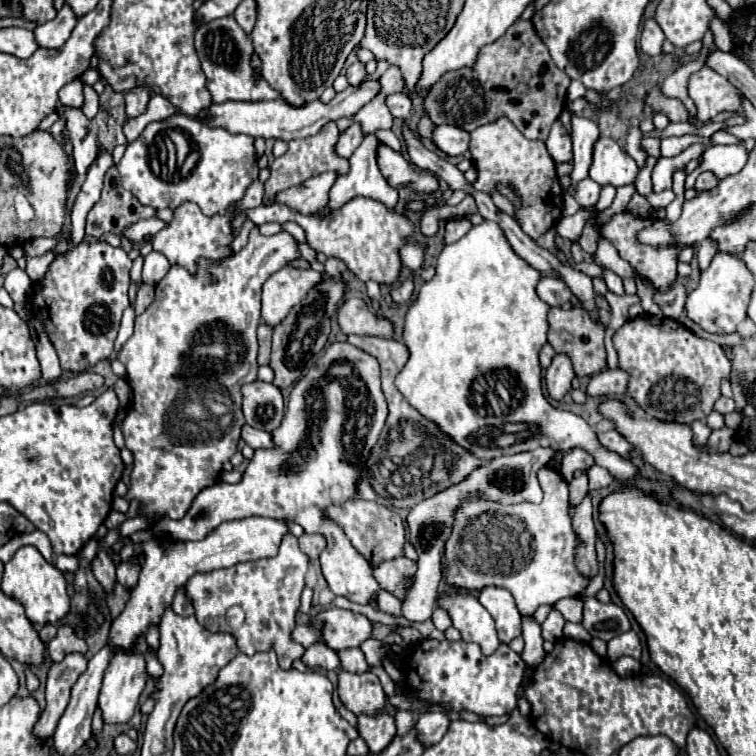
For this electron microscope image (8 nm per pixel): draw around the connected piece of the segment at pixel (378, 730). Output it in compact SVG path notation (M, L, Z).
M383 711L377 717L357 717L357 731L365 739L369 753L377 755L395 739L395 719Z

